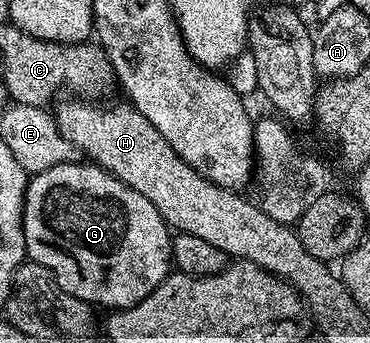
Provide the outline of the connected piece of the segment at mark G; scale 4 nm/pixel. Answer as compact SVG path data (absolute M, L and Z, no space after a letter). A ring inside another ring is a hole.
M88 161L60 163L36 172L25 187L23 205L23 237L25 254L43 265L67 293L98 308L133 307L147 297L168 275L173 261L171 228L165 219L143 197L123 181Z

